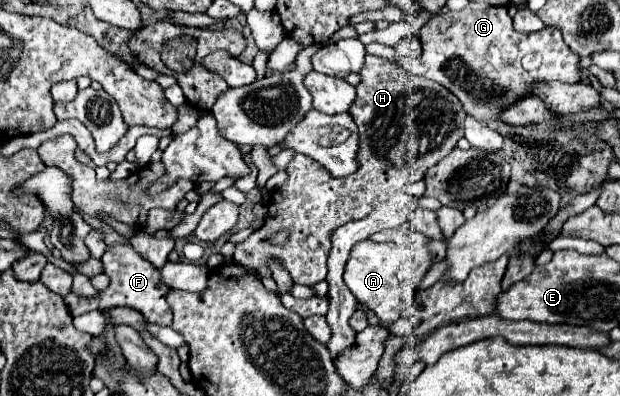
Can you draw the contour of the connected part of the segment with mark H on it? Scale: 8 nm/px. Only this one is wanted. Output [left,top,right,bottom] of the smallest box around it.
[236,57,466,287]

